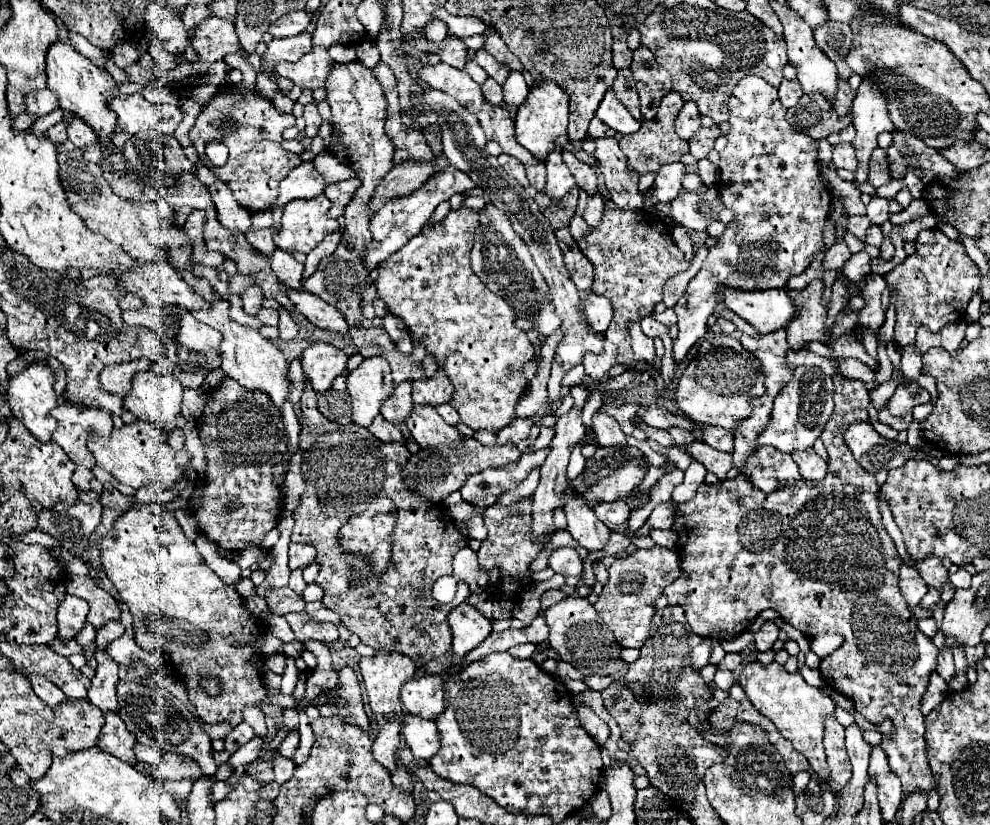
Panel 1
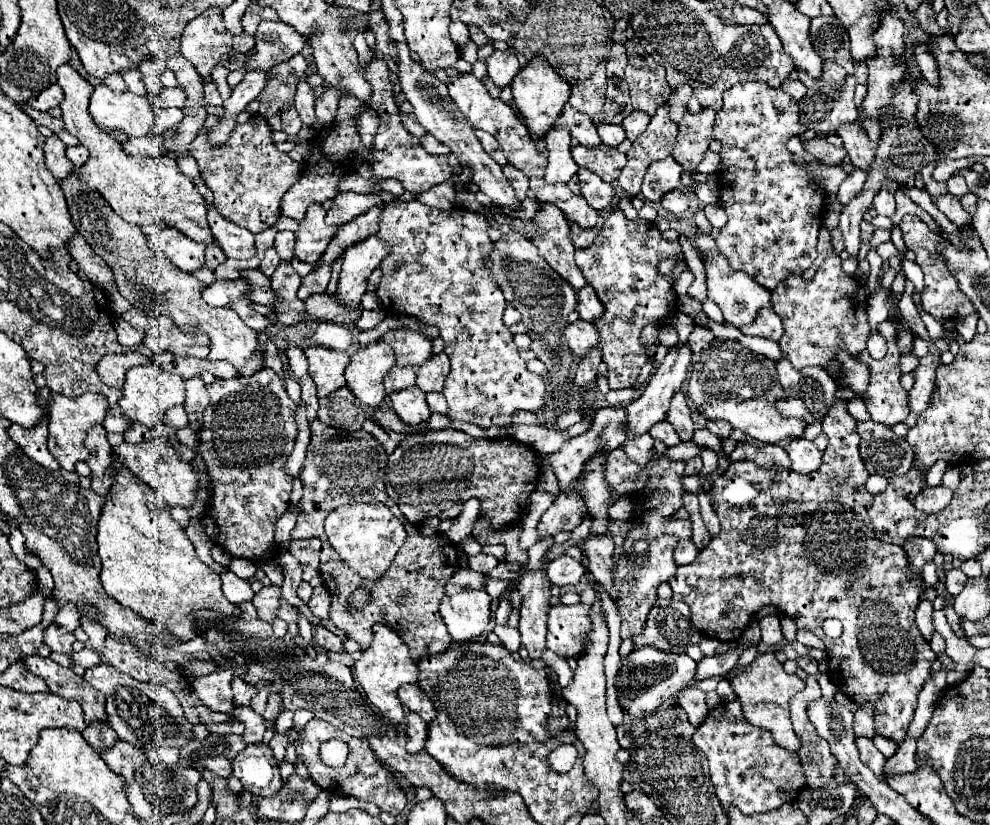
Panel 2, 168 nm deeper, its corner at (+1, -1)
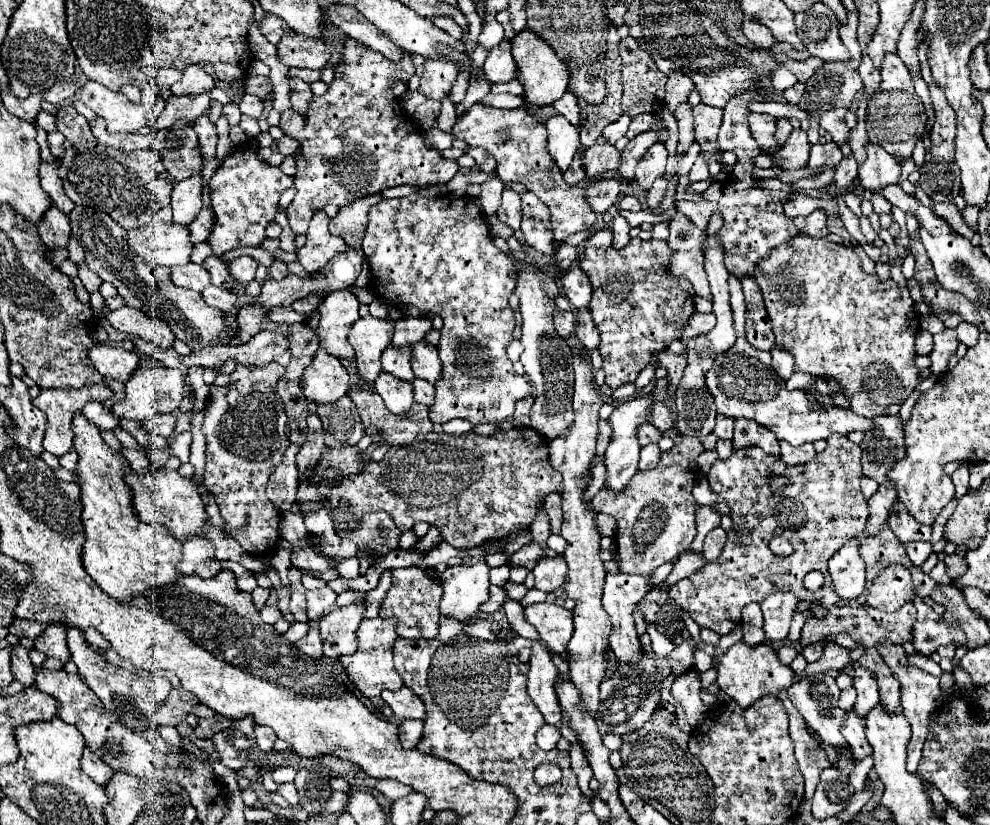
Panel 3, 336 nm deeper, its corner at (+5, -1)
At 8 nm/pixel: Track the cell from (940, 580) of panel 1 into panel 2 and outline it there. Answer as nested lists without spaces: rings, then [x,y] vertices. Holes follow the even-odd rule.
[[[909,538],[903,542],[903,550],[907,552],[909,556],[909,562],[913,568],[923,568],[923,564],[927,560],[931,560],[937,552],[935,548],[935,542],[929,540],[929,538]]]

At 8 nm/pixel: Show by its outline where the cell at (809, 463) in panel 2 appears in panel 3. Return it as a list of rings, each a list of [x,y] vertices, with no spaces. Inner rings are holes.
[[[781,442],[781,460],[789,466],[793,464],[807,464],[815,458],[815,448],[813,444],[801,444],[801,446],[791,446],[791,444],[785,444]]]

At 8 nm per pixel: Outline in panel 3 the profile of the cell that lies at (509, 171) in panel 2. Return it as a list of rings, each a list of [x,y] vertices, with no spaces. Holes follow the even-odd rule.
[[[505,188],[501,206],[497,210],[497,218],[509,224],[513,230],[517,230],[521,224],[521,194],[517,194],[511,188]]]

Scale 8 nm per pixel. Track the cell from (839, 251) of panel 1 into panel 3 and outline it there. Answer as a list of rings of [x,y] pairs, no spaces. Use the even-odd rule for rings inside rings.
[[[897,54],[885,56],[885,62],[881,66],[881,76],[883,76],[883,82],[877,88],[877,92],[869,98],[869,104],[867,104],[865,124],[867,124],[869,142],[885,148],[895,160],[905,162],[911,158],[915,144],[925,128],[925,122],[927,122],[925,106],[913,88],[909,70],[901,64],[901,58]]]

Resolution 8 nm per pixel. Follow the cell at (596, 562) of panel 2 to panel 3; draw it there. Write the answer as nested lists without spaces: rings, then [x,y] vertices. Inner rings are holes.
[[[665,562],[661,564],[661,568],[657,568],[650,576],[629,575],[629,574],[605,574],[605,586],[603,586],[603,608],[607,610],[607,614],[611,616],[613,622],[613,630],[611,630],[611,650],[615,652],[615,656],[619,660],[625,662],[635,662],[641,650],[641,642],[637,638],[635,632],[635,622],[633,622],[633,610],[635,606],[643,600],[643,596],[649,592],[649,586],[657,586],[661,584],[669,572],[673,570],[673,562]]]

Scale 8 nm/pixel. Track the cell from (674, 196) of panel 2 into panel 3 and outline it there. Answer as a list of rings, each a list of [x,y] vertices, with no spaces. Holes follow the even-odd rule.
[[[659,178],[659,180],[653,182],[651,190],[647,192],[647,206],[649,206],[651,212],[657,214],[657,216],[663,216],[663,214],[665,214],[665,210],[659,208],[659,204],[661,204],[661,200],[663,200],[665,194],[667,194],[667,184],[669,184],[669,182],[667,182],[665,178]]]

